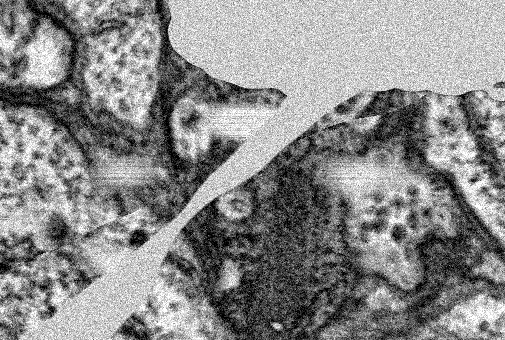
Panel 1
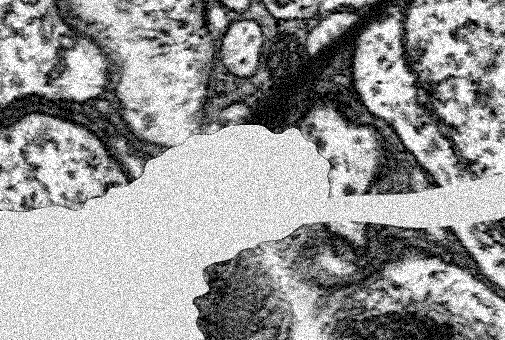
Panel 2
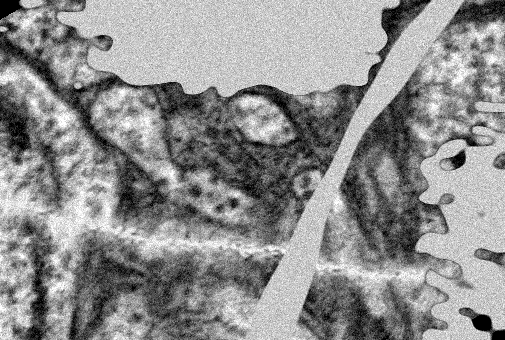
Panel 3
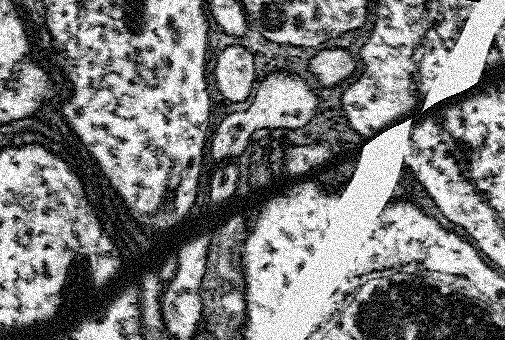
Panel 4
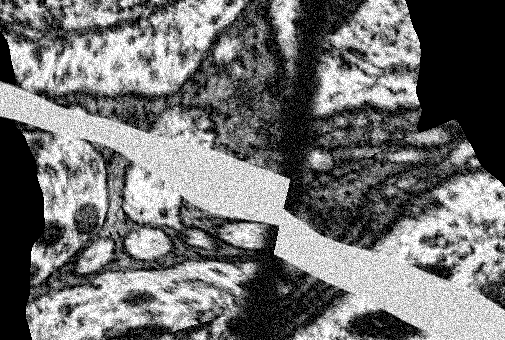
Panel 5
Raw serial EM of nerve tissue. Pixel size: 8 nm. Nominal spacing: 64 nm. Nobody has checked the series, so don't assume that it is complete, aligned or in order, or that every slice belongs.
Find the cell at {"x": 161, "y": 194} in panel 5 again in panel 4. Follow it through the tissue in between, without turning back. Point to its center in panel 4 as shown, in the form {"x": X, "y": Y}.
{"x": 281, "y": 100}

